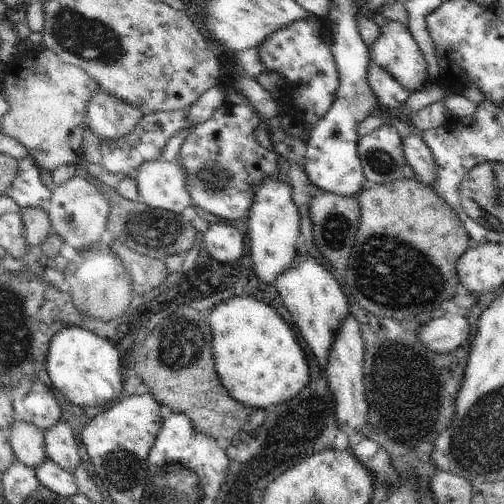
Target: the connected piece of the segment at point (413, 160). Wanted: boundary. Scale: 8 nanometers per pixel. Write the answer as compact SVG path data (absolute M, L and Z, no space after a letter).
M411 133L403 140L404 158L414 174L421 177L421 181L428 186L434 186L436 180L436 160L428 145L421 138L420 133Z

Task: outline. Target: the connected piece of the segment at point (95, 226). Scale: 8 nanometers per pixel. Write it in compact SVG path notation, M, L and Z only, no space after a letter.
M76 174L68 179L64 184L57 186L52 191L50 201L50 220L52 233L59 234L63 240L76 249L88 249L100 241L100 236L106 230L108 215L110 214L110 200L104 198L94 188L94 182L90 182L88 177Z

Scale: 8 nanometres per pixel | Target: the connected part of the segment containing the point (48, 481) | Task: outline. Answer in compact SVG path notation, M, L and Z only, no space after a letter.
M47 458L46 462L35 471L39 484L54 490L54 492L58 492L64 498L71 498L79 493L73 471L58 466L54 460Z

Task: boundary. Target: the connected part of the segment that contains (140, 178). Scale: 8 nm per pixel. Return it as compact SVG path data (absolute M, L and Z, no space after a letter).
M155 158L152 161L146 161L137 167L134 174L139 192L139 198L144 204L149 204L152 208L159 208L181 214L182 210L192 203L192 198L188 194L188 177L186 170L174 162L162 162Z

